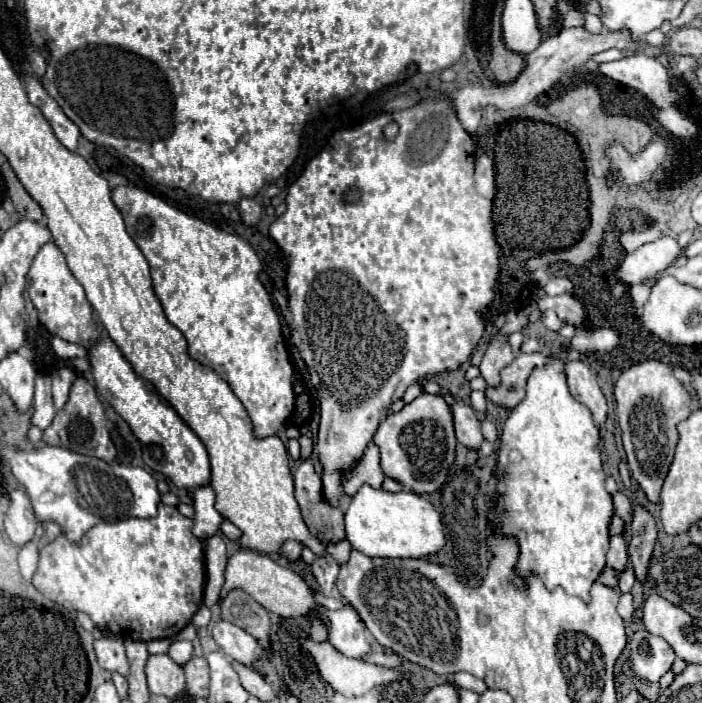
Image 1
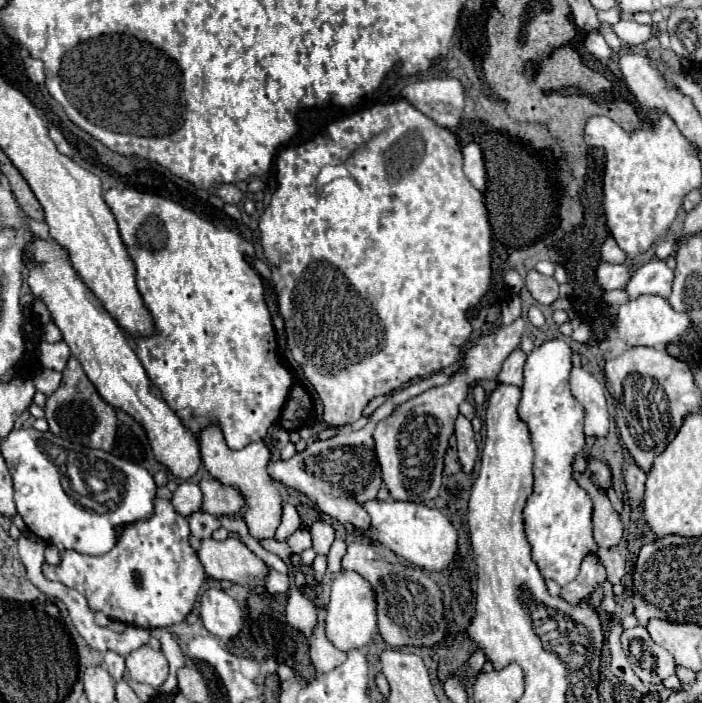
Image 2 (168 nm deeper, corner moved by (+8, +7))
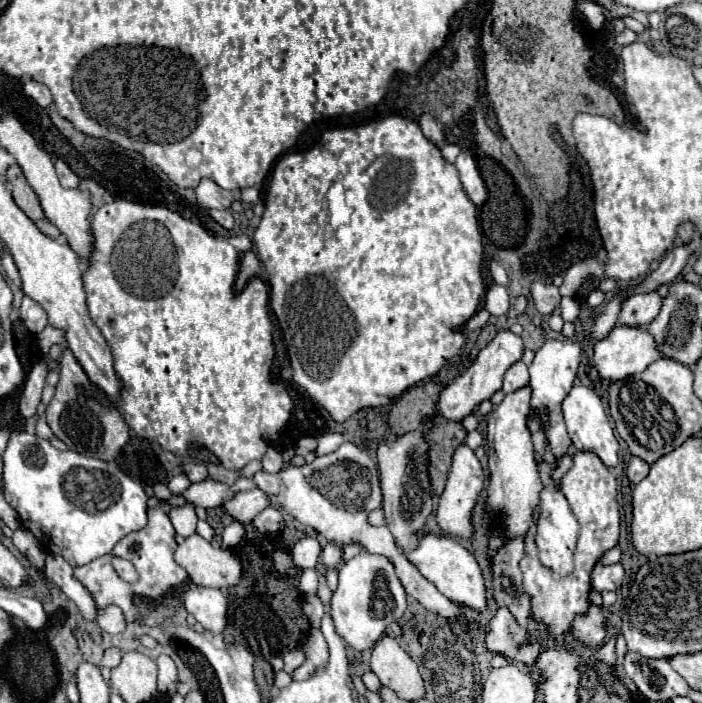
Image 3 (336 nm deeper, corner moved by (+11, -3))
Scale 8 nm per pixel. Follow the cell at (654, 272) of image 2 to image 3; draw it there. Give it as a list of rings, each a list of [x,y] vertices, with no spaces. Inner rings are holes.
[[[657,292],[647,294],[633,294],[623,302],[619,324],[631,326],[631,328],[645,328],[659,312],[661,308],[661,296]]]

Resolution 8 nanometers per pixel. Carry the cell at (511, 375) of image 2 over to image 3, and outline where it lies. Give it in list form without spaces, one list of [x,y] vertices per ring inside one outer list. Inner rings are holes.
[[[519,360],[507,370],[505,380],[503,380],[503,392],[509,394],[509,392],[515,392],[527,384],[529,384],[529,372],[527,372],[527,366]]]

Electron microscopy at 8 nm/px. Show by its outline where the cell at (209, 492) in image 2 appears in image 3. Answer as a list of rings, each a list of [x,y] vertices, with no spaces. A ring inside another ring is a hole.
[[[259,488],[249,490],[249,492],[239,492],[233,500],[225,502],[225,508],[229,510],[229,514],[239,522],[253,520],[267,506],[271,506],[271,498],[267,496],[267,492]]]

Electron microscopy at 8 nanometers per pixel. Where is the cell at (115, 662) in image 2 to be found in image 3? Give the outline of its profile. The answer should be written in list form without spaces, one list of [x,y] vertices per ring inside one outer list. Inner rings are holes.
[[[107,648],[103,654],[103,660],[101,660],[101,666],[115,668],[119,662],[121,662],[121,650],[119,648]]]

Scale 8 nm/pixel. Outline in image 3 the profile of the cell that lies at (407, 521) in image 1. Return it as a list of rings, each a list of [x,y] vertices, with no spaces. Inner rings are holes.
[[[423,534],[419,548],[409,552],[407,558],[449,600],[453,600],[461,606],[467,606],[475,612],[483,612],[487,608],[487,592],[485,592],[485,580],[483,580],[481,568],[479,568],[475,556],[469,550],[465,550],[455,538],[445,536],[445,534],[441,534],[441,536]]]

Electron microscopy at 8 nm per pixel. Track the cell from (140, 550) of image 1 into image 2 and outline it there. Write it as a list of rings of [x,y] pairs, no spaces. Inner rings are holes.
[[[156,498],[154,514],[148,520],[122,526],[118,542],[108,554],[88,556],[88,554],[78,554],[74,550],[62,550],[60,564],[52,566],[44,562],[44,578],[58,580],[68,588],[78,590],[88,600],[92,612],[104,612],[110,620],[146,628],[146,630],[170,628],[182,622],[190,614],[190,610],[196,604],[198,590],[204,584],[204,576],[206,576],[204,566],[200,566],[200,560],[196,558],[196,552],[192,550],[188,538],[190,538],[188,520],[174,510],[170,500]]]

